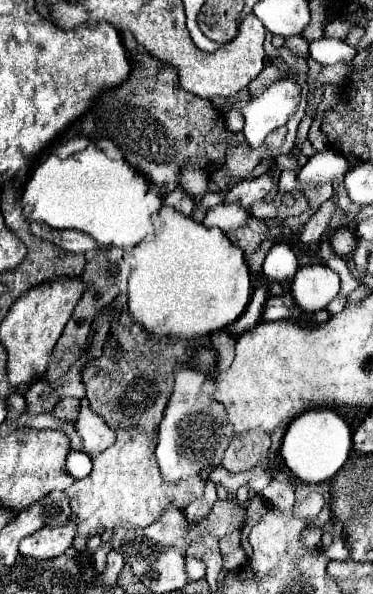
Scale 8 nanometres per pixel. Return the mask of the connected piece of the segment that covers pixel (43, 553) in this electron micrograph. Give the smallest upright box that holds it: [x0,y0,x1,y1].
[19,522,75,560]

